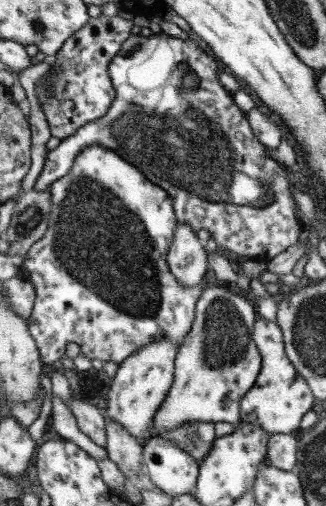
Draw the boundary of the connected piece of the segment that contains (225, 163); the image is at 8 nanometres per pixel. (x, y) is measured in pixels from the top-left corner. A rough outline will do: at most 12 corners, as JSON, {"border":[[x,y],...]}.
{"border":[[132,35],[109,112],[49,151],[124,155],[180,224],[267,261],[300,242],[268,156],[194,40]]}

